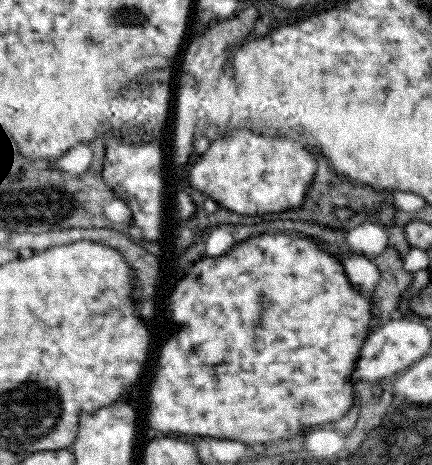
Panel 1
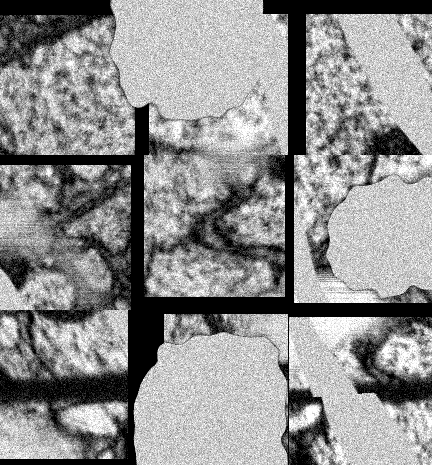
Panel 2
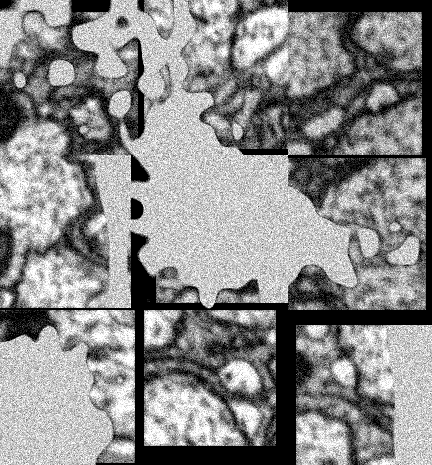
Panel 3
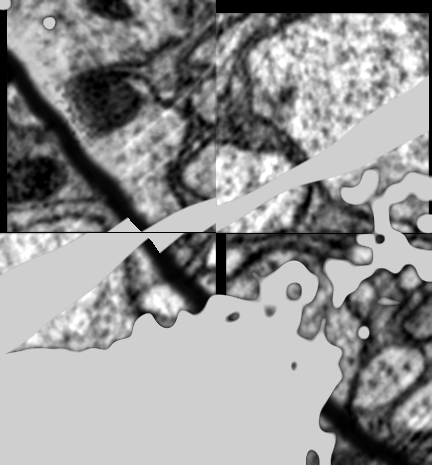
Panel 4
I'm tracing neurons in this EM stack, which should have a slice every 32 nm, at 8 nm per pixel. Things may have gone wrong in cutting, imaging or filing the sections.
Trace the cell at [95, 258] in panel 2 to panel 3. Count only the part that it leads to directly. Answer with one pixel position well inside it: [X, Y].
[87, 114]

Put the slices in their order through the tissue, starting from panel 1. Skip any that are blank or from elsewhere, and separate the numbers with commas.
1, 4, 3, 2

